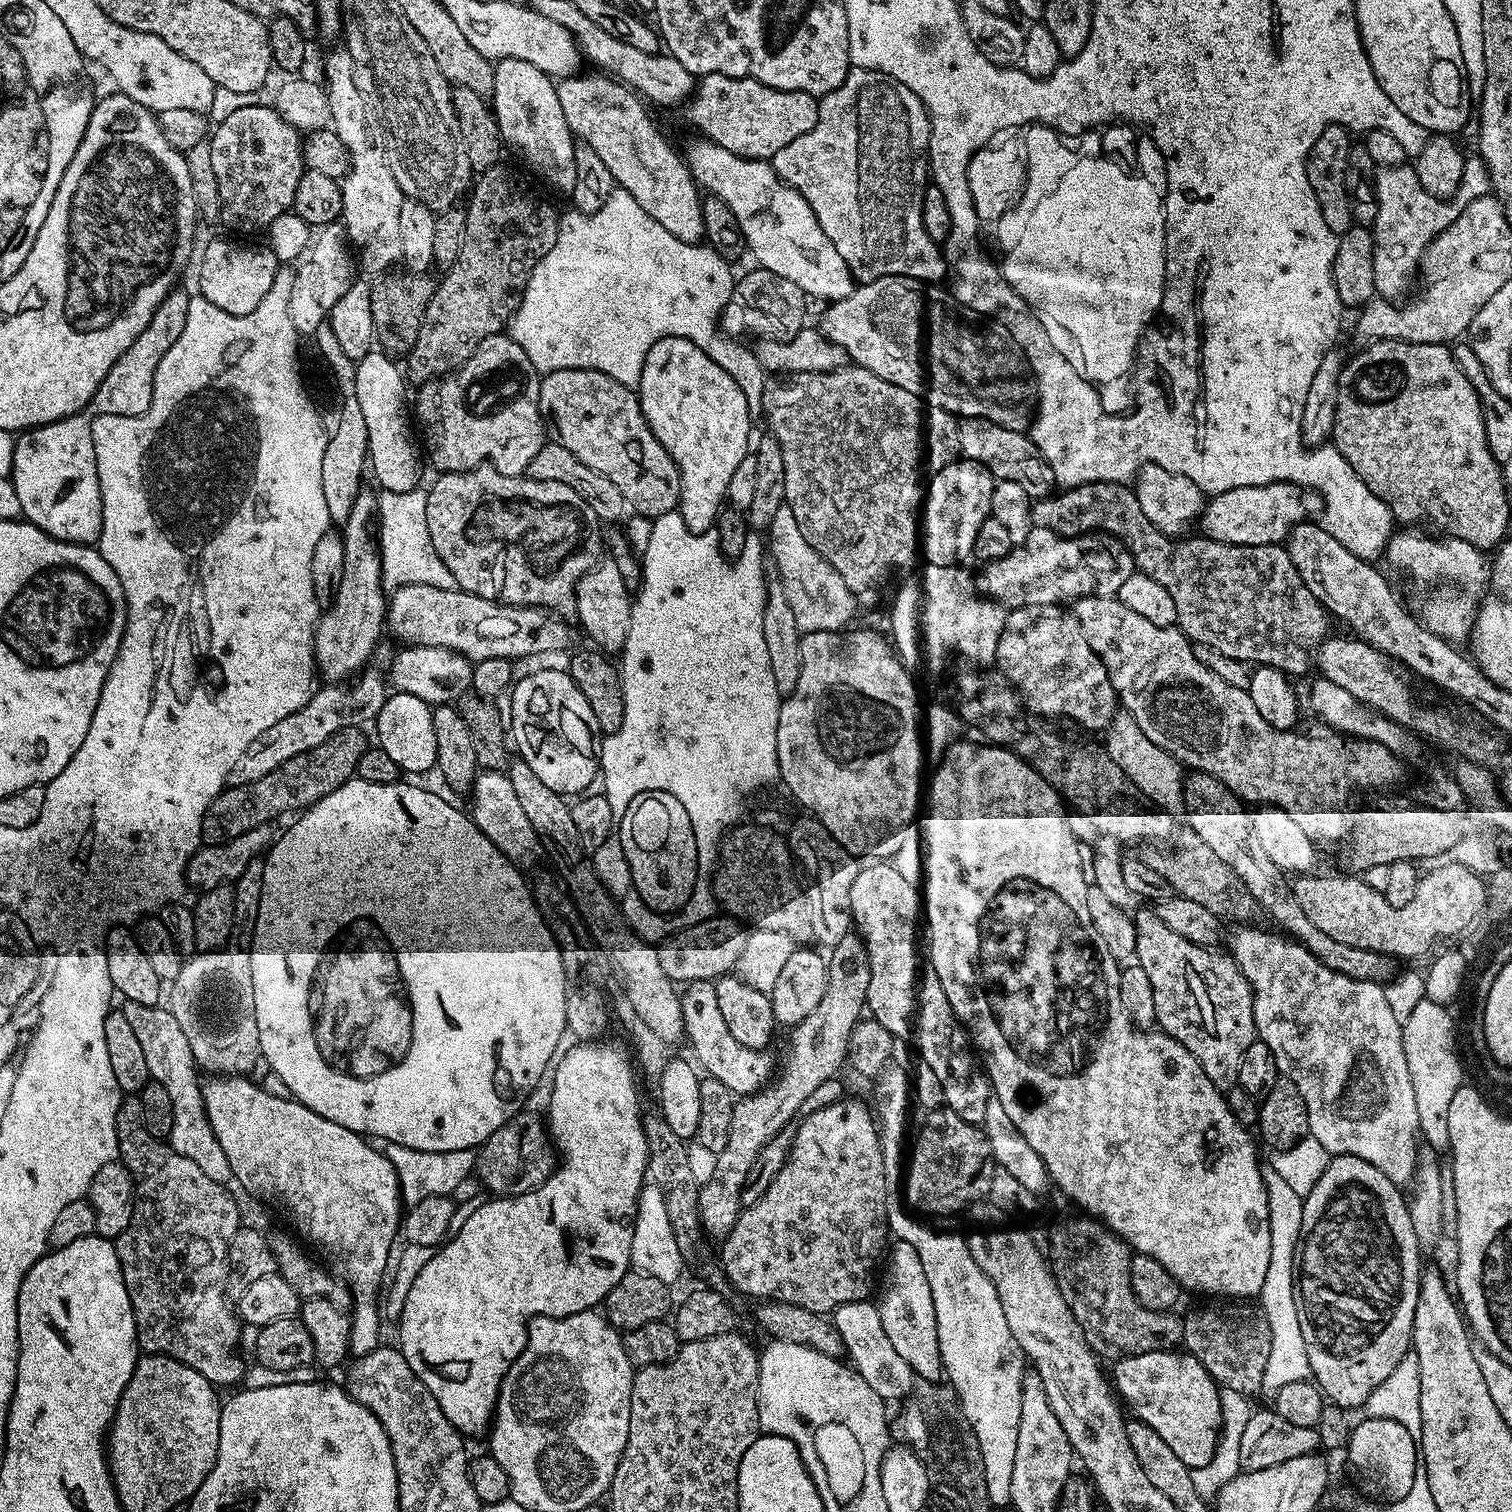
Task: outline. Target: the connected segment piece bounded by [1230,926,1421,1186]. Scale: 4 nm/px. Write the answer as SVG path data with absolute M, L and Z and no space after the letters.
M1240 926L1232 936L1232 949L1230 955L1236 965L1242 970L1246 982L1252 988L1252 1005L1254 1006L1254 1022L1256 1035L1266 1046L1270 1046L1270 1054L1278 1062L1281 1076L1290 1078L1298 1086L1298 1091L1305 1099L1309 1111L1309 1133L1318 1140L1331 1153L1332 1156L1353 1156L1370 1162L1390 1182L1398 1186L1408 1186L1413 1183L1416 1172L1418 1141L1421 1139L1420 1123L1418 1122L1418 1102L1414 1098L1414 1082L1410 1082L1410 1066L1406 1066L1406 1050L1404 1049L1404 1029L1402 1023L1394 1018L1390 1005L1384 993L1385 985L1374 980L1355 980L1346 978L1346 974L1338 974L1327 968L1314 954L1310 954L1304 945L1297 944L1295 940L1279 931L1263 932L1259 926Z

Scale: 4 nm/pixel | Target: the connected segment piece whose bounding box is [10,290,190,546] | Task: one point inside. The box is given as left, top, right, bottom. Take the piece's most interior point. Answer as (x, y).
(54, 470)

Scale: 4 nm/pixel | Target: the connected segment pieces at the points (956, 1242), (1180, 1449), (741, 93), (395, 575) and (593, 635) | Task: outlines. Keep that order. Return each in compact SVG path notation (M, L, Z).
M889 1199L891 1235L910 1242L922 1260L937 1314L943 1375L960 1400L964 1416L974 1430L974 1438L978 1438L988 1503L993 1509L1007 1509L1012 1502L1010 1482L1014 1478L1014 1453L1018 1451L1018 1418L1022 1418L1026 1357L1018 1346L1018 1338L1010 1334L1010 1322L1006 1322L1002 1302L998 1302L998 1290L994 1290L994 1282L986 1278L982 1266L974 1262L967 1239L948 1228L935 1228L932 1222L923 1224L922 1221L902 1206L900 1200Z
M1173 1350L1122 1356L1113 1364L1116 1365L1112 1372L1110 1368L1110 1380L1115 1395L1126 1408L1128 1403L1127 1411L1135 1419L1146 1422L1174 1450L1174 1455L1182 1458L1186 1467L1199 1470L1216 1460L1220 1429L1225 1427L1220 1388L1198 1358L1186 1350Z
M715 72L699 77L698 91L683 111L685 118L700 131L697 133L722 146L722 150L742 158L771 161L782 146L790 146L794 138L814 130L819 109L817 97L805 92L778 90L748 76L738 78Z
M419 487L408 493L381 491L380 502L380 557L384 571L385 589L395 590L407 584L429 584L442 590L456 587L454 574L446 570L442 558L430 542L430 530L426 526L427 491Z
M601 559L576 584L575 619L580 619L584 632L593 640L595 647L605 654L623 653L626 634L630 630L630 614L633 597L618 570L615 560Z

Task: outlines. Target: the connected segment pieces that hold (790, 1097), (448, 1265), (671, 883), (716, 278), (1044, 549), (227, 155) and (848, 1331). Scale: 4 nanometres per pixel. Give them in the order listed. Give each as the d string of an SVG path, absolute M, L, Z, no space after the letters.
M851 932L842 938L836 947L829 951L827 960L827 986L818 1002L817 1008L791 1029L788 1042L788 1050L782 1062L782 1068L778 1070L777 1076L764 1086L759 1092L748 1096L739 1097L735 1103L730 1123L728 1143L724 1150L716 1155L713 1177L700 1187L699 1194L699 1216L701 1227L709 1236L723 1238L733 1228L734 1222L742 1211L741 1191L744 1189L746 1178L749 1176L750 1168L754 1164L762 1146L770 1142L775 1134L780 1133L799 1115L803 1102L814 1094L818 1087L831 1079L835 1079L840 1068L847 1063L850 1034L853 1028L863 1017L867 1005L870 986L870 964L869 954L865 948L864 940L859 933Z
M599 1038L591 1042L573 1043L573 1048L568 1053L565 1051L559 1057L558 1063L551 1073L551 1076L553 1075L552 1093L548 1096L546 1127L557 1153L562 1154L562 1159L552 1175L547 1180L543 1180L534 1192L527 1192L521 1196L488 1198L485 1204L463 1223L462 1230L459 1230L456 1236L441 1243L438 1250L433 1251L426 1266L418 1272L418 1276L414 1279L410 1289L410 1294L406 1297L398 1327L399 1335L404 1335L398 1341L399 1347L405 1353L412 1354L416 1348L416 1340L412 1336L428 1336L429 1353L424 1352L420 1356L421 1362L428 1365L423 1368L418 1359L412 1358L410 1359L410 1370L414 1370L414 1374L424 1381L426 1390L430 1390L430 1394L434 1394L442 1414L446 1414L448 1421L461 1434L480 1432L483 1428L485 1431L491 1425L496 1411L496 1401L500 1398L500 1383L504 1380L504 1376L510 1370L512 1363L520 1357L526 1346L528 1321L532 1317L562 1317L595 1309L597 1306L603 1305L604 1300L610 1294L610 1290L614 1290L614 1286L618 1286L620 1279L630 1271L632 1263L630 1246L634 1238L636 1199L640 1196L640 1190L644 1187L648 1176L648 1139L644 1133L644 1117L642 1107L640 1108L640 1088L636 1085L637 1065L630 1059L629 1049L625 1045L624 1049L620 1044L607 1044L605 1040Z
M643 792L635 796L618 825L618 846L628 863L632 887L650 910L676 914L684 909L698 879L696 839L690 817L674 794Z
M616 186L602 210L591 214L575 212L564 220L560 243L532 278L527 300L516 320L513 341L526 350L526 358L530 358L541 374L567 368L604 371L636 390L640 387L642 366L646 354L650 354L650 346L667 336L686 338L714 358L714 362L731 371L734 382L738 382L742 394L746 394L750 414L756 418L764 411L766 371L751 347L743 348L738 344L740 342L725 335L719 325L724 307L732 301L732 268L733 265L723 260L715 248L700 242L687 244L670 234L666 226L654 222L654 218L634 202L628 191Z
M1033 526L1030 534L1026 538L1026 542L1015 545L1010 554L1006 554L1006 558L998 558L997 560L989 560L983 565L984 573L981 574L980 580L978 576L978 588L981 593L987 594L997 604L1004 605L1005 609L1021 608L1024 604L1058 604L1063 605L1064 600L1075 602L1081 600L1083 596L1116 596L1122 590L1122 586L1126 582L1126 578L1130 578L1133 572L1137 571L1136 563L1132 561L1130 550L1117 536L1107 534L1089 534L1087 536L1059 536L1050 526Z
M259 102L245 106L215 125L210 139L207 141L218 180L218 193L221 195L221 212L219 223L233 228L236 232L263 233L283 212L293 211L296 202L298 182L304 177L304 141L300 129L290 126L286 118L277 112L275 107Z
M869 1299L844 1303L833 1312L832 1321L843 1340L845 1353L855 1359L853 1367L869 1383L870 1388L886 1402L903 1401L913 1388L916 1376L889 1341L877 1305Z

